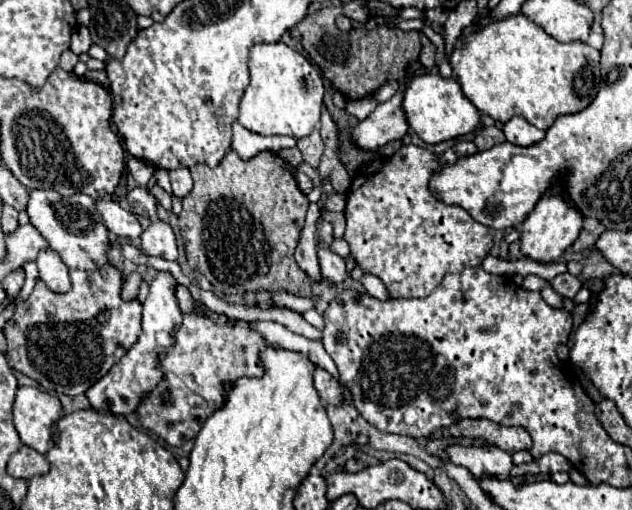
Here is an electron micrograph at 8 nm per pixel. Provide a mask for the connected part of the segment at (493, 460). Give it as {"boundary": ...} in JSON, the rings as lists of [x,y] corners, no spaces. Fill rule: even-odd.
{"boundary":[[[451,445],[447,453],[455,465],[467,467],[475,477],[509,477],[513,467],[511,455],[499,447]]]}

